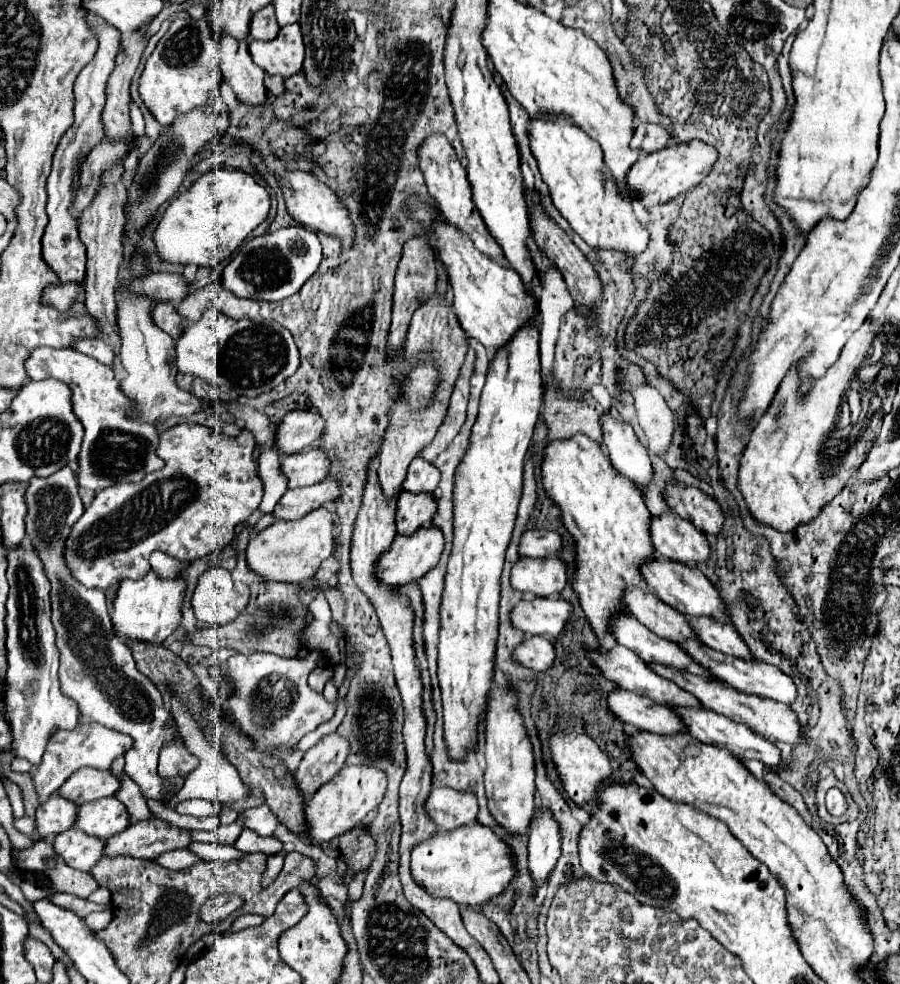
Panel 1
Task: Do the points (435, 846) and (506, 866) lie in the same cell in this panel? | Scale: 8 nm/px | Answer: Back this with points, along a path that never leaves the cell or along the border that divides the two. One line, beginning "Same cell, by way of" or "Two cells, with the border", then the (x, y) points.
Same cell, by way of (471, 858)

